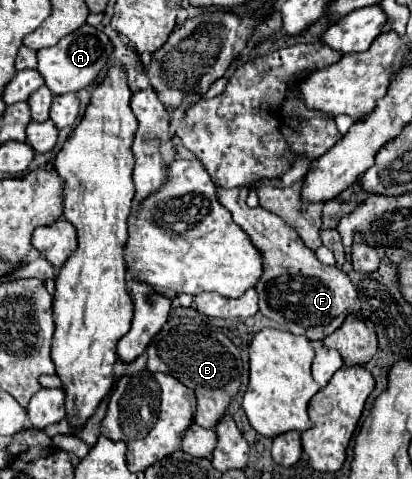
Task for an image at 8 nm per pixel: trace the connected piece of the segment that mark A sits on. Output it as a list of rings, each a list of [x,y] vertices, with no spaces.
[[[83,24],[73,34],[61,38],[61,42],[57,42],[55,46],[39,50],[37,52],[37,58],[39,58],[37,70],[41,72],[41,76],[45,78],[45,84],[49,86],[49,90],[53,90],[53,94],[79,92],[83,88],[89,88],[95,82],[99,72],[107,66],[111,54],[113,54],[113,44],[111,44],[109,36],[95,26]]]

